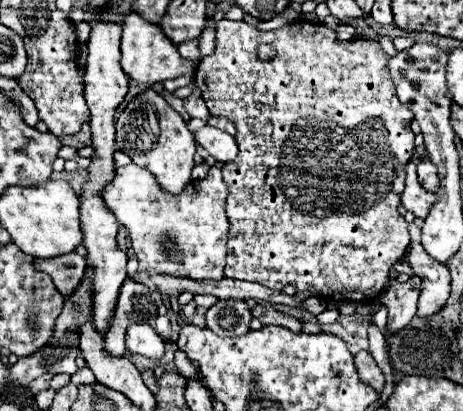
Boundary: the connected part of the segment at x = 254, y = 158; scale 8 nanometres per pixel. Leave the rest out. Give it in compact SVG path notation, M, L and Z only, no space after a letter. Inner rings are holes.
M221 19L217 23L217 47L211 57L205 57L199 61L195 83L201 89L201 95L207 103L207 109L211 115L227 117L237 125L235 141L239 145L237 159L225 163L223 167L223 181L227 183L229 195L227 195L227 219L229 219L229 243L227 243L227 265L225 265L225 277L239 279L239 281L251 281L261 283L271 289L283 289L287 285L297 287L299 291L313 291L317 297L343 303L369 303L373 301L383 287L389 281L391 267L403 259L405 249L409 245L409 229L403 215L399 215L397 207L401 203L401 191L405 189L405 165L409 163L413 149L415 149L415 135L411 131L413 113L397 99L393 79L389 79L389 55L379 47L377 41L371 39L351 39L351 41L339 41L335 31L323 23L289 23L277 31L259 31L245 21L227 21ZM269 43L275 47L277 57L271 61L261 61L257 57L257 45Z

